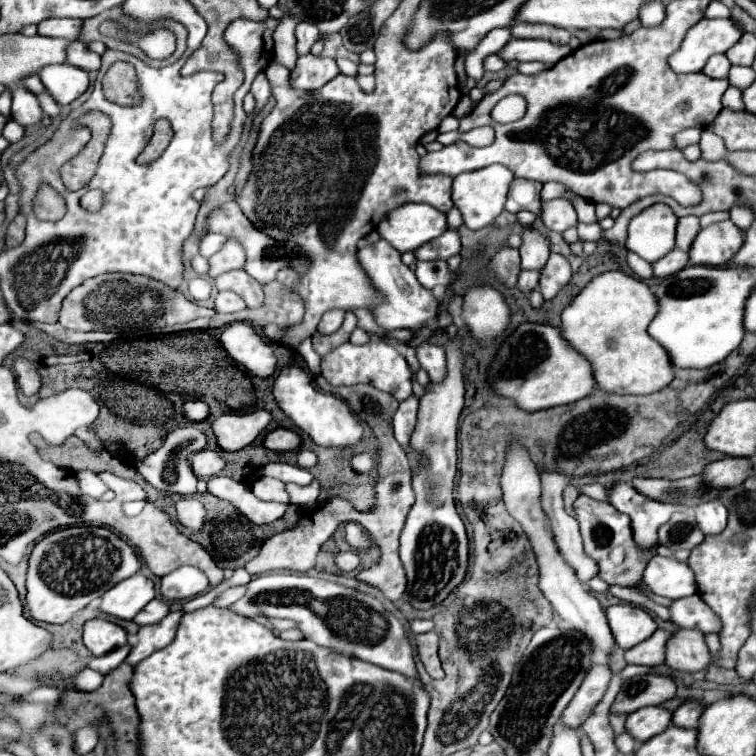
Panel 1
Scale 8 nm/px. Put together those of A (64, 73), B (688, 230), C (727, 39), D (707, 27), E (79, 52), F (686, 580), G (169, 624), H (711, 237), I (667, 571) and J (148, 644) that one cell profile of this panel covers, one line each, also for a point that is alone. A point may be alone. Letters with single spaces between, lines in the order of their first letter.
A
B
C D
E
F I
G J
H

